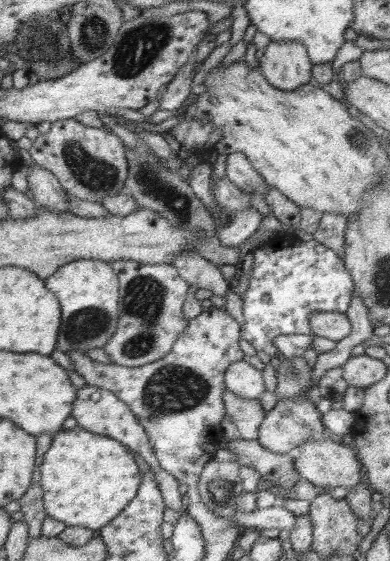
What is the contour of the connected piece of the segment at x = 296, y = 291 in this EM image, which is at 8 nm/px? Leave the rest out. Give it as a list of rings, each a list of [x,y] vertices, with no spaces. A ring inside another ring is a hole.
[[[290,235],[288,241],[278,241],[278,245],[261,245],[253,252],[254,265],[249,285],[243,297],[244,325],[241,336],[256,350],[264,351],[268,355],[280,357],[278,349],[272,344],[277,335],[308,335],[311,333],[310,317],[314,313],[328,313],[330,311],[345,313],[351,303],[354,291],[354,281],[345,269],[338,255],[326,245],[318,241],[300,241],[295,235]]]

